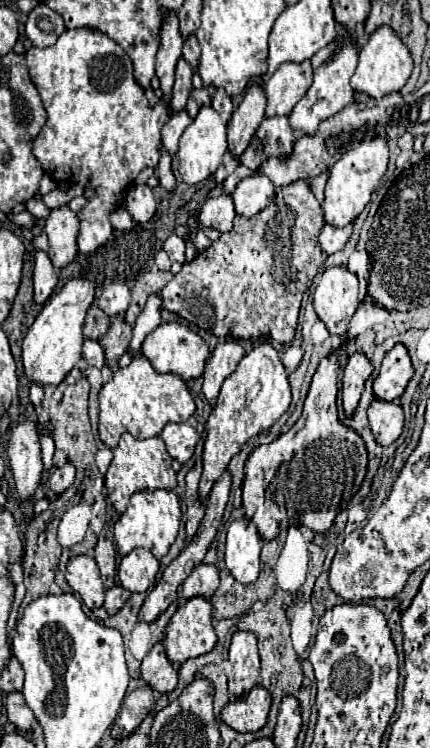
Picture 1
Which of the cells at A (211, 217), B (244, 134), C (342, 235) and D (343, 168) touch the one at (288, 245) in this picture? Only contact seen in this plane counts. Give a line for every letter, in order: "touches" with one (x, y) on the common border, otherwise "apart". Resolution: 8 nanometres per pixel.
A: touches (232, 225)
B: apart
C: touches (317, 241)
D: touches (322, 213)

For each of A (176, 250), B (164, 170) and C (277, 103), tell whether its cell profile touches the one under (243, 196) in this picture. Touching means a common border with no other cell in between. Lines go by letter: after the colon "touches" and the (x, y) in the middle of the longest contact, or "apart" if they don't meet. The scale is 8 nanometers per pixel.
A: apart
B: apart
C: apart

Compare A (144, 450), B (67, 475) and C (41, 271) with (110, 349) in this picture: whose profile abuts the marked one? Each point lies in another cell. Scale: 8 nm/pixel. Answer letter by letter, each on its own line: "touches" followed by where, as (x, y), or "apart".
A: apart
B: apart
C: apart

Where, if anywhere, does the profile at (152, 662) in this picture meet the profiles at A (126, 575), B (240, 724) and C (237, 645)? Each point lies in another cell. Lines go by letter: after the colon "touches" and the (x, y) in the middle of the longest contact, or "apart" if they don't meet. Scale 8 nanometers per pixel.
A: apart
B: apart
C: apart

